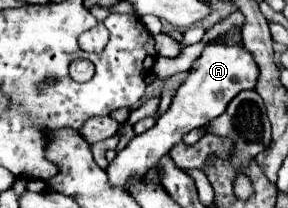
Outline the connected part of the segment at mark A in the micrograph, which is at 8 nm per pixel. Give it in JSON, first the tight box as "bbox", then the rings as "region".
{"bbox":[106,37,260,189],"region":[[[224,37],[212,39],[204,47],[202,55],[192,63],[192,69],[188,71],[188,77],[184,79],[184,83],[174,93],[168,111],[164,111],[162,115],[158,115],[156,117],[156,125],[152,129],[148,129],[142,135],[136,135],[110,161],[110,165],[106,167],[108,183],[112,183],[112,187],[124,187],[126,189],[128,181],[140,179],[140,173],[146,173],[148,169],[156,167],[160,163],[160,159],[174,145],[178,145],[188,131],[206,125],[210,121],[210,117],[222,115],[224,109],[226,109],[226,105],[240,91],[254,89],[256,81],[258,81],[258,75],[260,75],[260,69],[256,65],[252,53],[248,53],[240,43],[232,43],[230,45]]]}

